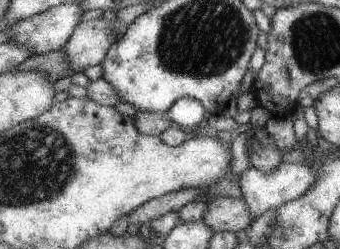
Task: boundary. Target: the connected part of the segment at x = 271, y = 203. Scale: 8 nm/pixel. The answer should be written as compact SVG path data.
M282 163L274 171L267 174L249 167L239 175L241 199L247 205L250 213L256 218L260 217L270 208L278 208L286 202L302 197L315 184L315 172L308 164Z

